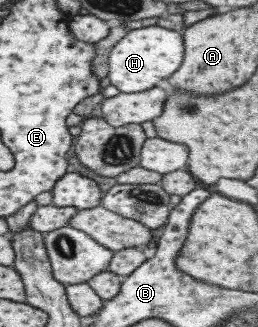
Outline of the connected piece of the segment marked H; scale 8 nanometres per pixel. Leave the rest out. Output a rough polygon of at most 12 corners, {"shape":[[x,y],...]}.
{"shape":[[130,29],[109,51],[120,92],[155,86],[181,63],[181,31]]}

